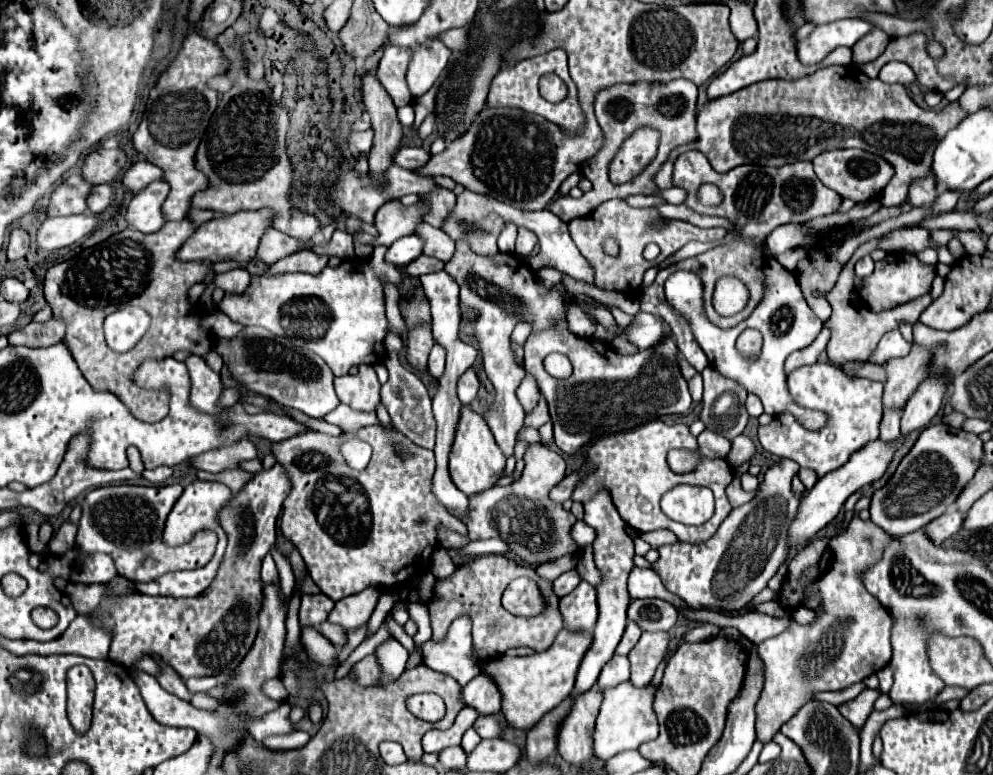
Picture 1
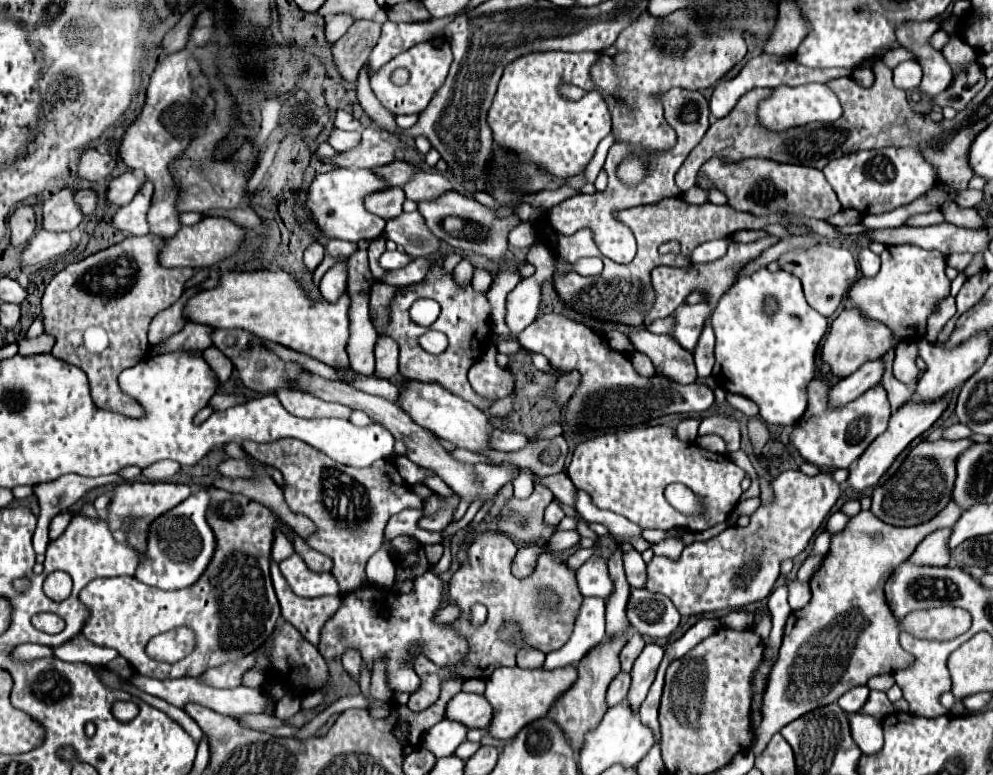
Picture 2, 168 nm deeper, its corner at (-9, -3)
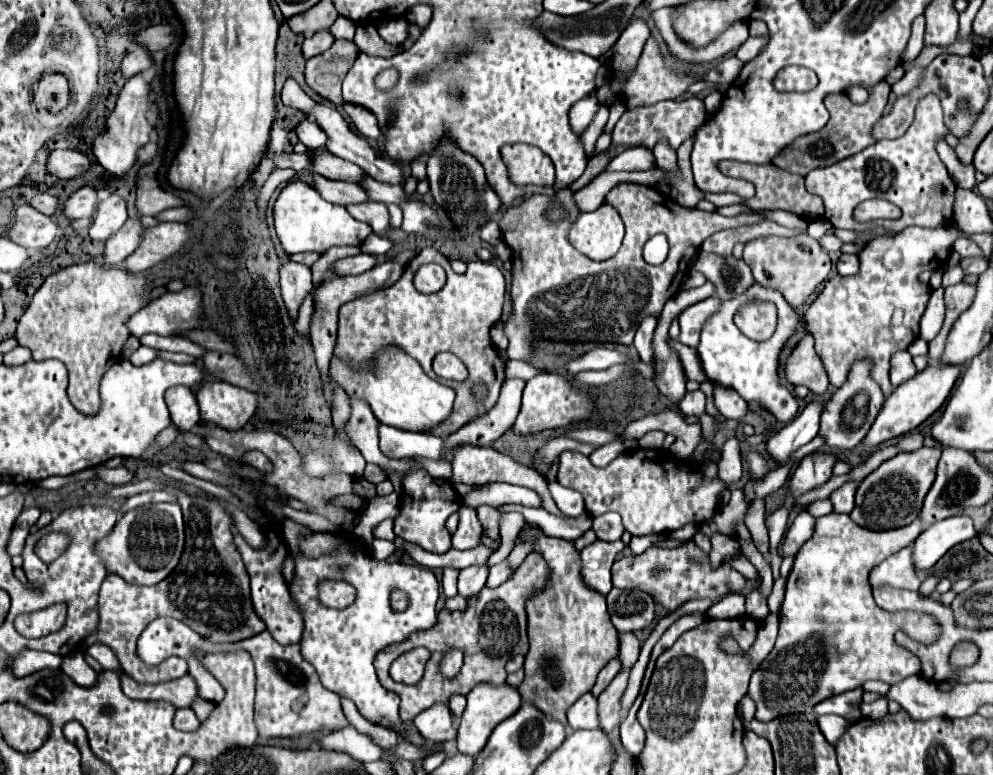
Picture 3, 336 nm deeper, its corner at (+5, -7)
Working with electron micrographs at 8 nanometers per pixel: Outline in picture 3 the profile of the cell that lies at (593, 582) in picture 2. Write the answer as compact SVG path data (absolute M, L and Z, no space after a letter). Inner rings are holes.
M600 539L582 549L582 575L584 575L584 581L592 589L600 591L602 595L608 595L608 591L612 589L610 569L612 569L612 563L616 561L616 555L622 549L624 549L622 541L606 543L606 541L600 541Z

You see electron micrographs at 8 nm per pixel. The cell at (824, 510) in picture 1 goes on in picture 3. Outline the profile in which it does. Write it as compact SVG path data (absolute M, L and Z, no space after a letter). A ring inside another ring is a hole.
M928 365L924 371L920 371L916 377L904 381L902 385L898 385L894 389L894 393L886 399L884 407L880 409L872 429L868 431L866 439L864 439L864 445L866 447L876 447L888 439L894 439L894 437L900 437L912 429L916 429L922 421L926 421L944 401L946 397L950 395L958 375L960 375L962 367L958 365Z

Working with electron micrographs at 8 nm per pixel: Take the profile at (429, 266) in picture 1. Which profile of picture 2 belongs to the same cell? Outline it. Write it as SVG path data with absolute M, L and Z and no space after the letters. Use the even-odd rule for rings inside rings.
M424 257L422 259L414 259L410 265L398 269L398 271L388 271L382 281L388 283L388 285L394 285L394 287L420 283L428 275L430 267L432 267L432 259L424 259Z

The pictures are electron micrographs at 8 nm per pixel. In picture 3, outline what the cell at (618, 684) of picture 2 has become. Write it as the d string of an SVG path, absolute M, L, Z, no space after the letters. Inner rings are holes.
M586 693L582 695L566 713L570 729L596 729L598 715L596 715L596 697Z

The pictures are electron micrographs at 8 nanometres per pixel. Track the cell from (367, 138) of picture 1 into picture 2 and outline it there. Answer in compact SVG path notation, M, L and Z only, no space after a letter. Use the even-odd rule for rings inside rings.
M334 129L332 135L330 135L330 145L336 149L336 151L350 151L354 147L360 145L360 133L358 131L340 131L340 129Z

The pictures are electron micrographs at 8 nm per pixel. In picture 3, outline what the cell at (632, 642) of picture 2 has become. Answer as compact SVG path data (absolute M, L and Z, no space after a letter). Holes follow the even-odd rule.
M612 659L600 673L598 673L598 679L596 679L596 683L594 683L594 687L592 687L592 695L600 695L608 685L610 685L610 681L618 675L618 671L620 671L620 663L618 663L618 659Z

